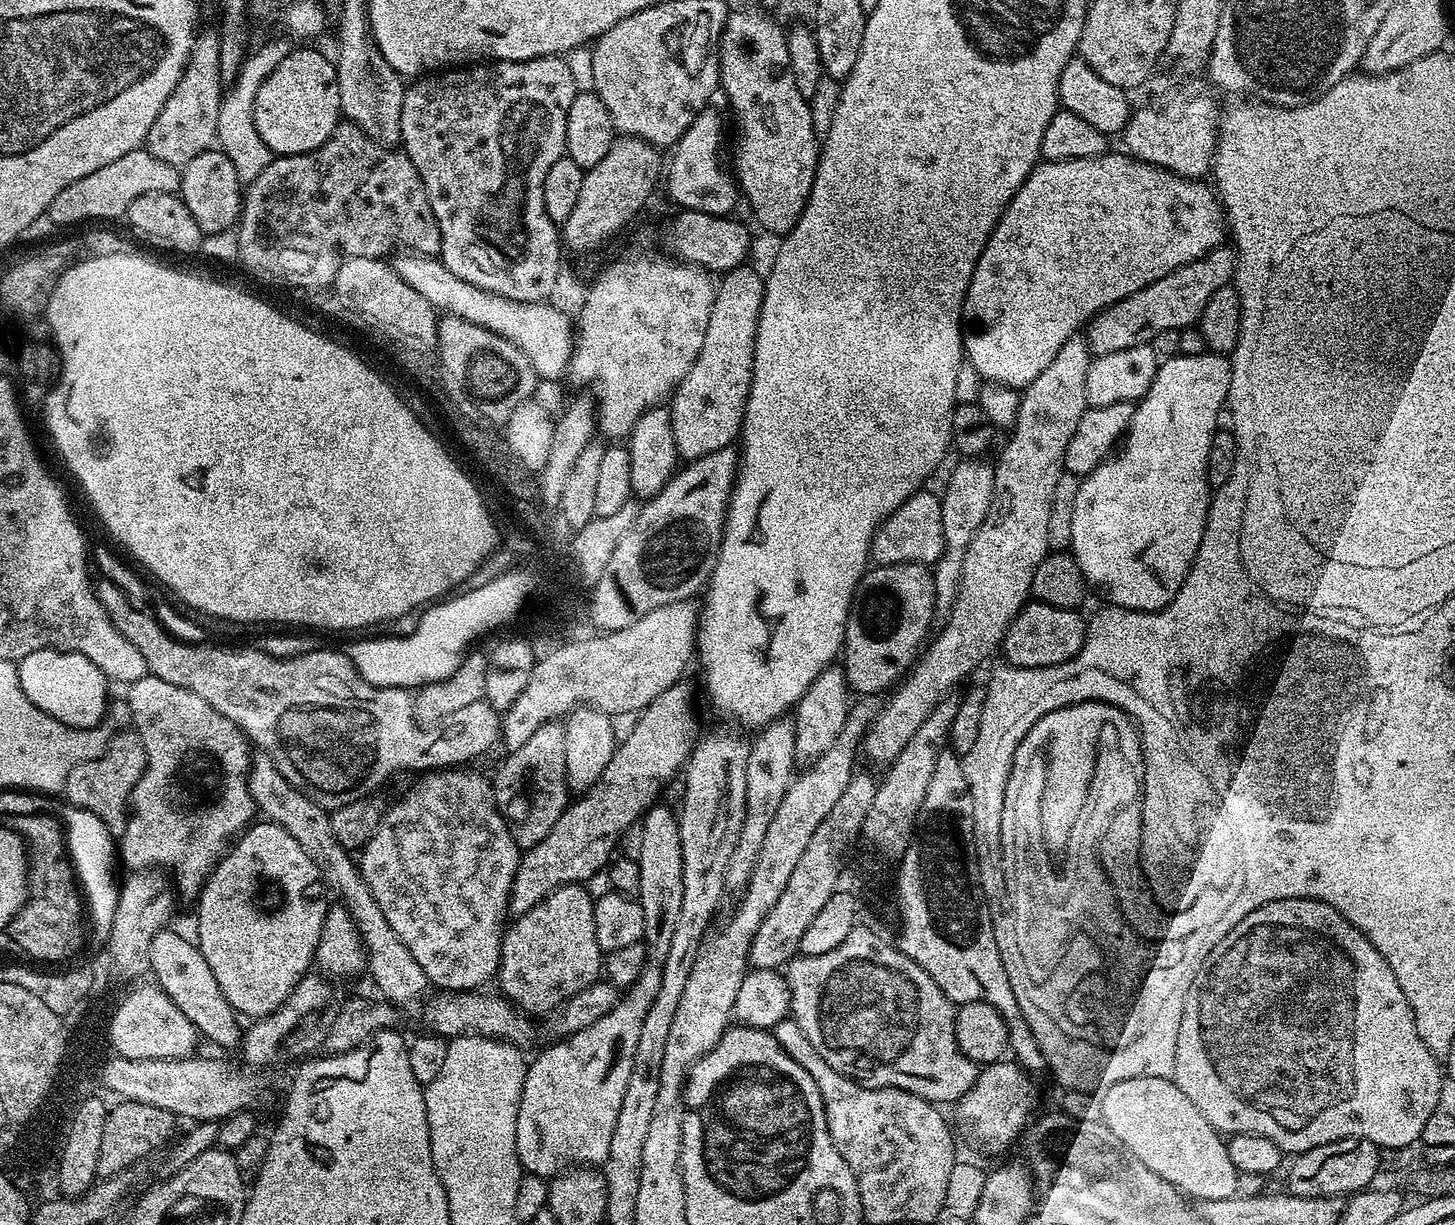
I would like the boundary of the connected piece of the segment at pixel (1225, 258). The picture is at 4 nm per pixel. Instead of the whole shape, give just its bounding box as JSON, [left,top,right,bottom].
[1086,246,1236,357]

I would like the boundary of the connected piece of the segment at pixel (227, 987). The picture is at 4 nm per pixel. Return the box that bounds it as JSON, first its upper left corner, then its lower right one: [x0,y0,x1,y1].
[195,822,330,1018]

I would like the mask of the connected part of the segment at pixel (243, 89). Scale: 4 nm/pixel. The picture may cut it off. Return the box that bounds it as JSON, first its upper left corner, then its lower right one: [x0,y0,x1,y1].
[216,40,293,182]

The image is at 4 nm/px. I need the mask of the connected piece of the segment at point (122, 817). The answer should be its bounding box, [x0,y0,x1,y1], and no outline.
[62,730,146,838]

